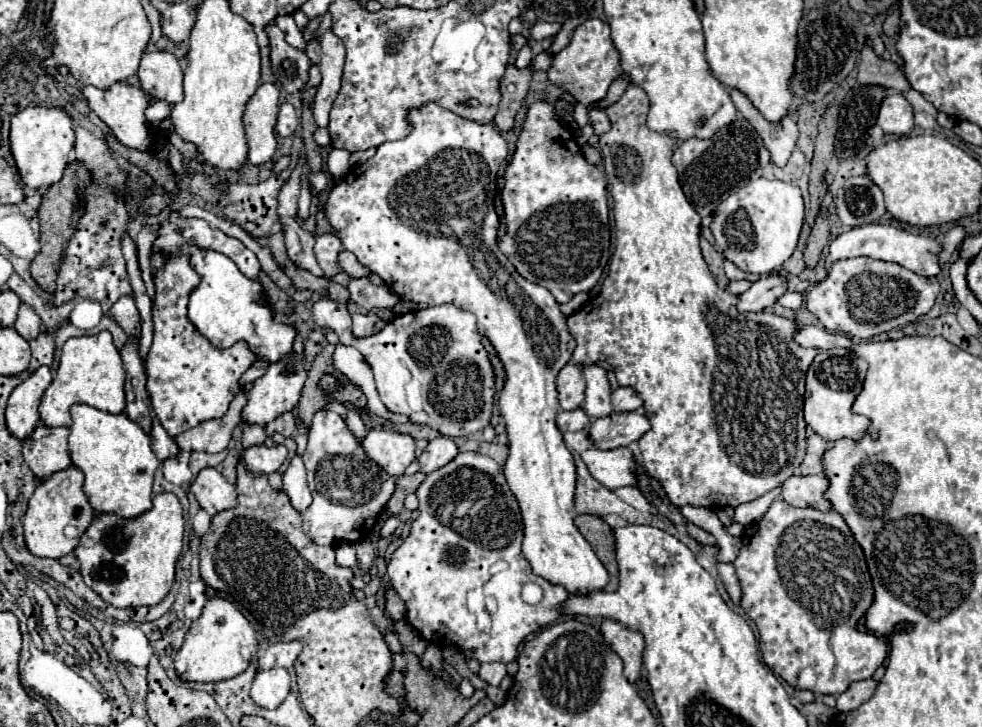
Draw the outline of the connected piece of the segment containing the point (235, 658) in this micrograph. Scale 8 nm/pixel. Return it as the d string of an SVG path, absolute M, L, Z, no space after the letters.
M211 598L201 616L191 624L181 650L175 656L175 670L183 682L219 682L241 674L257 650L257 632L249 620L227 600Z

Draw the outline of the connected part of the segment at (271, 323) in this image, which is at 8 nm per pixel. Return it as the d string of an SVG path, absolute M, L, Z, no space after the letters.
M185 248L185 252L191 254L191 266L201 276L199 288L195 288L189 296L189 320L203 336L219 348L229 348L235 342L245 340L259 358L267 358L269 362L277 362L281 356L291 352L295 328L279 324L269 314L267 304L259 304L263 286L257 280L245 278L223 254L199 254L195 248Z

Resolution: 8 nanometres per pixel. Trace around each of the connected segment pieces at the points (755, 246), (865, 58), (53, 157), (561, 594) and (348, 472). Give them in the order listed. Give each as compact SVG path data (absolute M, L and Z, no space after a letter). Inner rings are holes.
M751 180L741 190L727 196L713 214L711 232L717 240L717 250L735 262L741 270L753 274L769 274L781 268L793 254L803 224L801 190L781 180Z
M867 44L861 52L861 64L859 64L859 76L857 82L861 86L881 86L895 92L905 92L911 88L899 66L891 60L881 60L875 56L873 48Z
M29 106L15 114L11 120L11 152L19 168L19 176L29 188L41 188L59 182L69 162L69 152L73 150L73 144L73 118L65 108Z
M477 452L457 454L443 468L427 474L425 482L417 488L417 498L419 518L411 524L409 536L393 552L387 564L391 586L407 606L405 616L409 624L417 628L427 642L439 646L453 644L461 648L467 658L475 658L481 664L515 662L519 658L519 644L523 644L525 638L563 618L557 606L569 598L569 592L561 584L553 584L533 574L531 564L525 560L521 552L523 522L519 504L507 486L501 466ZM493 568L497 568L497 582L493 584L493 592L485 592ZM527 582L535 582L543 588L545 596L537 606L529 606L521 600L521 588Z
M319 410L311 422L309 430L309 444L307 450L303 452L303 462L307 468L307 480L309 480L309 490L313 494L311 506L303 512L303 530L305 534L315 542L315 544L337 544L341 540L347 542L357 542L361 538L367 538L371 532L373 524L377 522L379 512L395 492L395 480L383 472L369 456L363 452L361 440L347 428L347 422L329 410Z

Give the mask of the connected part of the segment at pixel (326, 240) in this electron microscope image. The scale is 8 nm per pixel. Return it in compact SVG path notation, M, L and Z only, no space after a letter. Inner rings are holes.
M329 232L325 236L317 236L315 244L315 256L325 272L325 278L335 274L337 268L337 254L341 252L341 240L337 232Z

